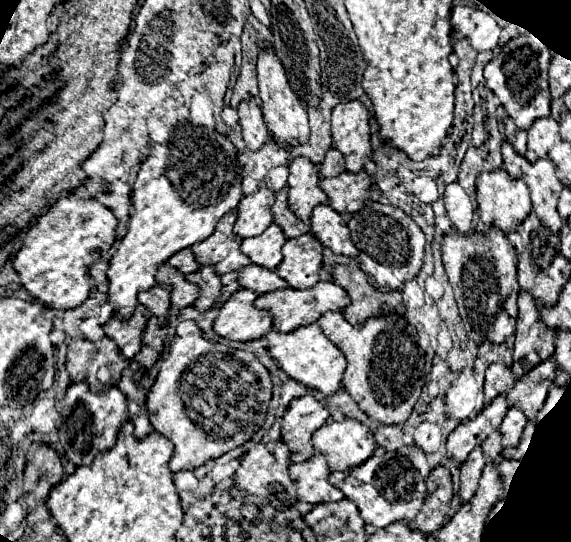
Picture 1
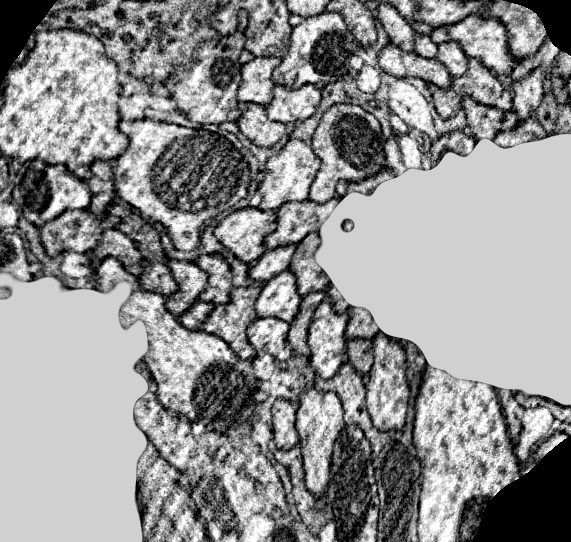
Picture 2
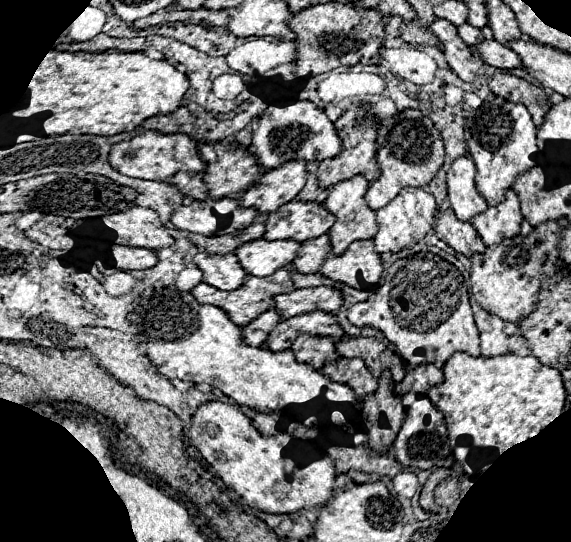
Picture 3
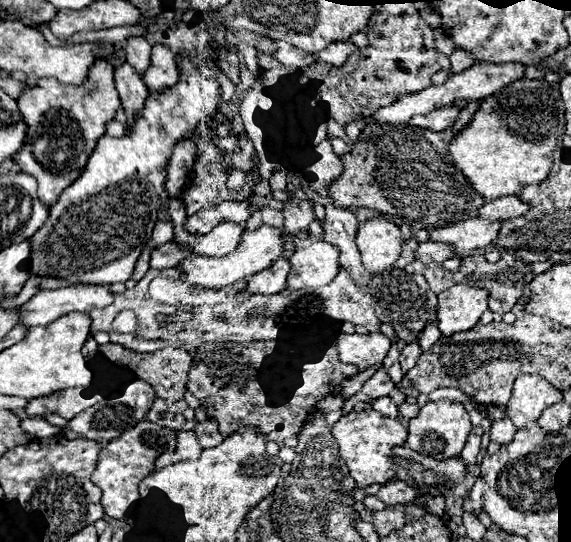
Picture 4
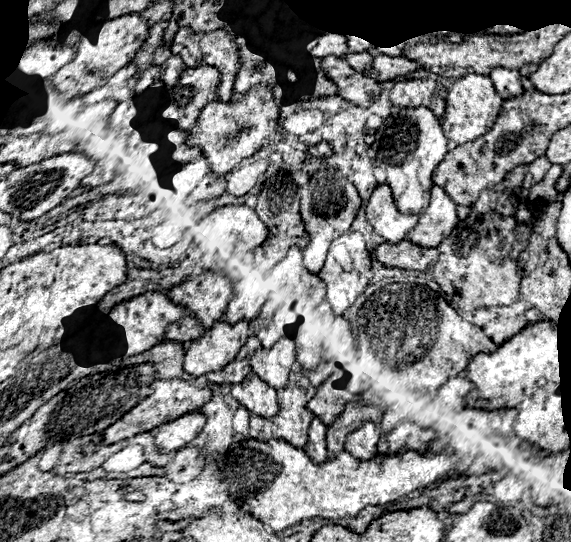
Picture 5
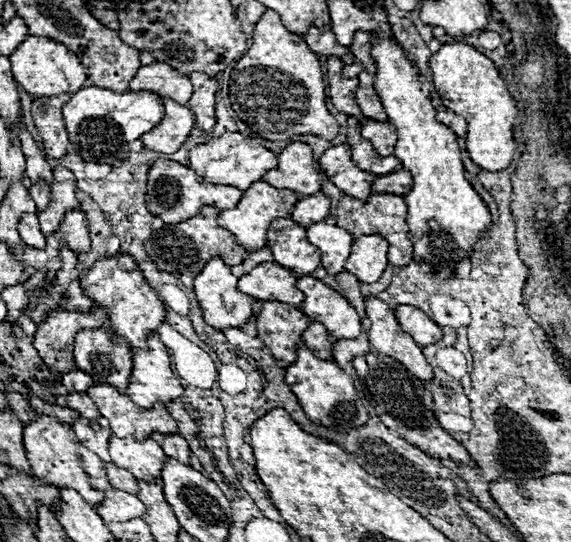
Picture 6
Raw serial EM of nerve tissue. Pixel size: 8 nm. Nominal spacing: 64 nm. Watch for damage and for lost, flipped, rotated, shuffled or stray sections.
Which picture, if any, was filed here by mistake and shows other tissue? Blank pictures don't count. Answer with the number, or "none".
4

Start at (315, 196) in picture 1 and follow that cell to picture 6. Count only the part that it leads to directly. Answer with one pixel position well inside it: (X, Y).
(341, 320)

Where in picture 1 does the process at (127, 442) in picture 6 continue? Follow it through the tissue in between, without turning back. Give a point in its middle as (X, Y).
(544, 141)

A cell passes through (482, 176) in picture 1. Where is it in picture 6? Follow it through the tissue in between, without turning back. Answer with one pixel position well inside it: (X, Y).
(153, 381)

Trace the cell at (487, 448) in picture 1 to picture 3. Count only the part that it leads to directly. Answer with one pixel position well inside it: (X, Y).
(470, 35)

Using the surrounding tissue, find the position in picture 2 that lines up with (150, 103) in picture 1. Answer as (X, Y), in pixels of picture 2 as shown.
(197, 455)

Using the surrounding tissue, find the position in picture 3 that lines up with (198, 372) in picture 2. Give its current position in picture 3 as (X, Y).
(188, 335)

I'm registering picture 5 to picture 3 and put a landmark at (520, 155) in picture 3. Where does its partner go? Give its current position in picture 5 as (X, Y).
(430, 153)

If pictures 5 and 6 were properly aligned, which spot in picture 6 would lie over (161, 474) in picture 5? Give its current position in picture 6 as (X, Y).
(463, 332)

